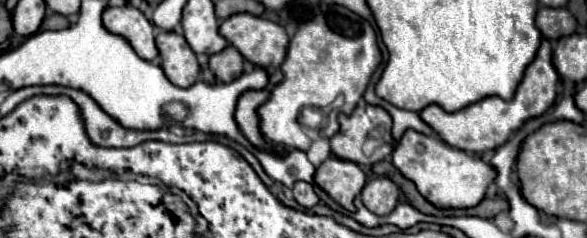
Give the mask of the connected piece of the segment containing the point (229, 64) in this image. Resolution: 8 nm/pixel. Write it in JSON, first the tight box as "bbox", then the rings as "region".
{"bbox":[209,45,243,83],"region":[[[227,45],[221,53],[209,57],[209,69],[217,81],[229,83],[243,73],[243,57],[233,45]]]}

